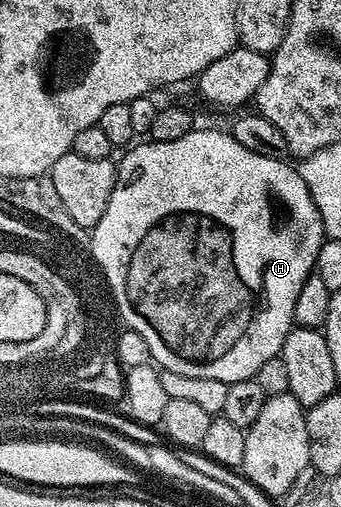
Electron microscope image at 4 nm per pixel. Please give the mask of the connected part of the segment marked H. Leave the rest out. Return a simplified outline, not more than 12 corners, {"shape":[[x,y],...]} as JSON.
{"shape":[[195,128],[117,163],[89,241],[180,376],[295,329],[320,212],[289,161]]}

